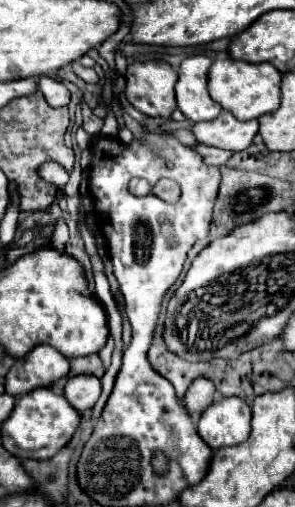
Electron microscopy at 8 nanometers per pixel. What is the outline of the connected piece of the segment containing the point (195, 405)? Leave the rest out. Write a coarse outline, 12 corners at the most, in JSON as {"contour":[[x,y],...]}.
{"contour":[[197,378],[183,406],[191,416],[201,414],[215,398],[215,386]]}

